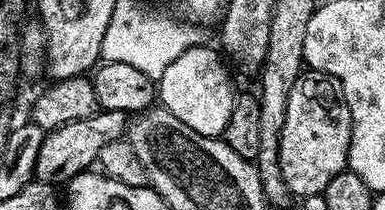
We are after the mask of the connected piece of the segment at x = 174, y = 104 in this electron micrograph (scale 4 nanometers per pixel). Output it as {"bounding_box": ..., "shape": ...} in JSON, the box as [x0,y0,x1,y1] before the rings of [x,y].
{"bounding_box":[157,44,235,138],"shape":[[[191,44],[183,55],[173,60],[157,80],[158,101],[177,119],[189,123],[200,135],[208,138],[220,137],[234,107],[235,89],[231,86],[226,63],[218,49]]]}

